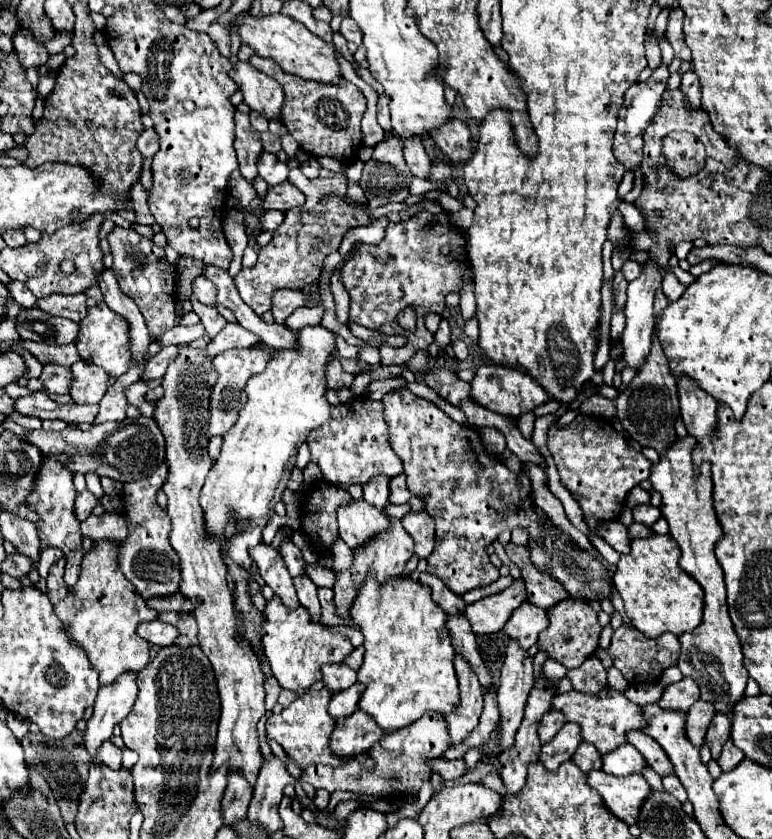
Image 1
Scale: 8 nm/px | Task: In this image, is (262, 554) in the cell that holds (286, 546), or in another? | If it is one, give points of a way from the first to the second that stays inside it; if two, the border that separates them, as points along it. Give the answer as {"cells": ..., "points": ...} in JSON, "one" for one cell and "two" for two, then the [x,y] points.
{"cells":"two","points":[[278,549],[279,553],[281,553],[282,558],[284,559],[286,570],[289,570],[289,573],[293,578]]}

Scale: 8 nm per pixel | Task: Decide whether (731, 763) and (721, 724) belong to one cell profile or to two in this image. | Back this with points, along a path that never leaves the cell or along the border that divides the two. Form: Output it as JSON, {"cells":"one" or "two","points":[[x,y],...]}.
{"cells":"two","points":[[718,761],[719,757],[721,756],[722,748],[725,744],[725,741],[727,741],[727,739],[730,738]]}

